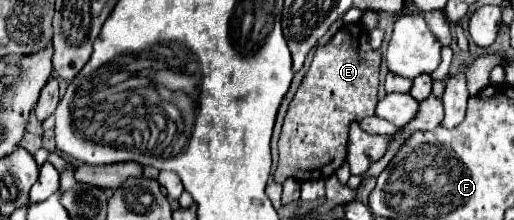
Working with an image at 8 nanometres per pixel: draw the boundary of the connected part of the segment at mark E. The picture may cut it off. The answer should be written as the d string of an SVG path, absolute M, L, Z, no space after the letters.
M363 22L343 26L329 44L315 50L309 72L295 92L283 122L279 164L273 176L277 184L283 184L287 178L299 182L327 180L337 172L347 156L349 124L375 114L379 64L381 50L369 46L369 30Z

